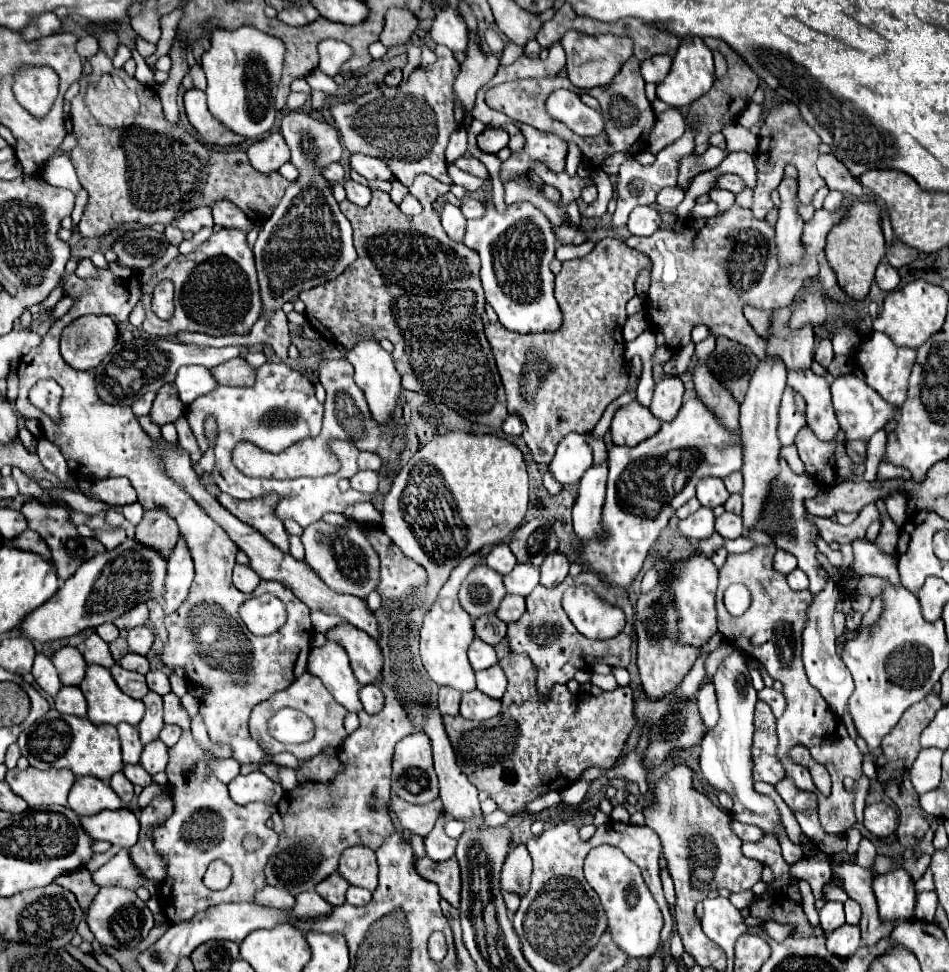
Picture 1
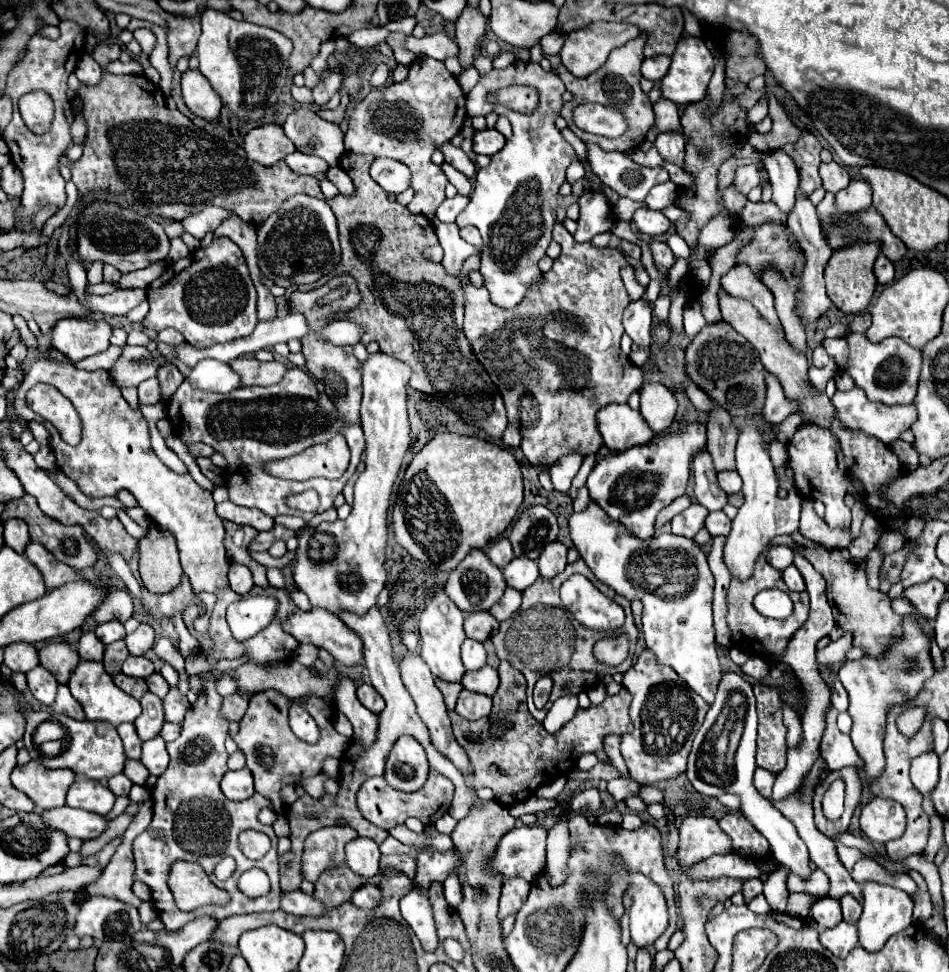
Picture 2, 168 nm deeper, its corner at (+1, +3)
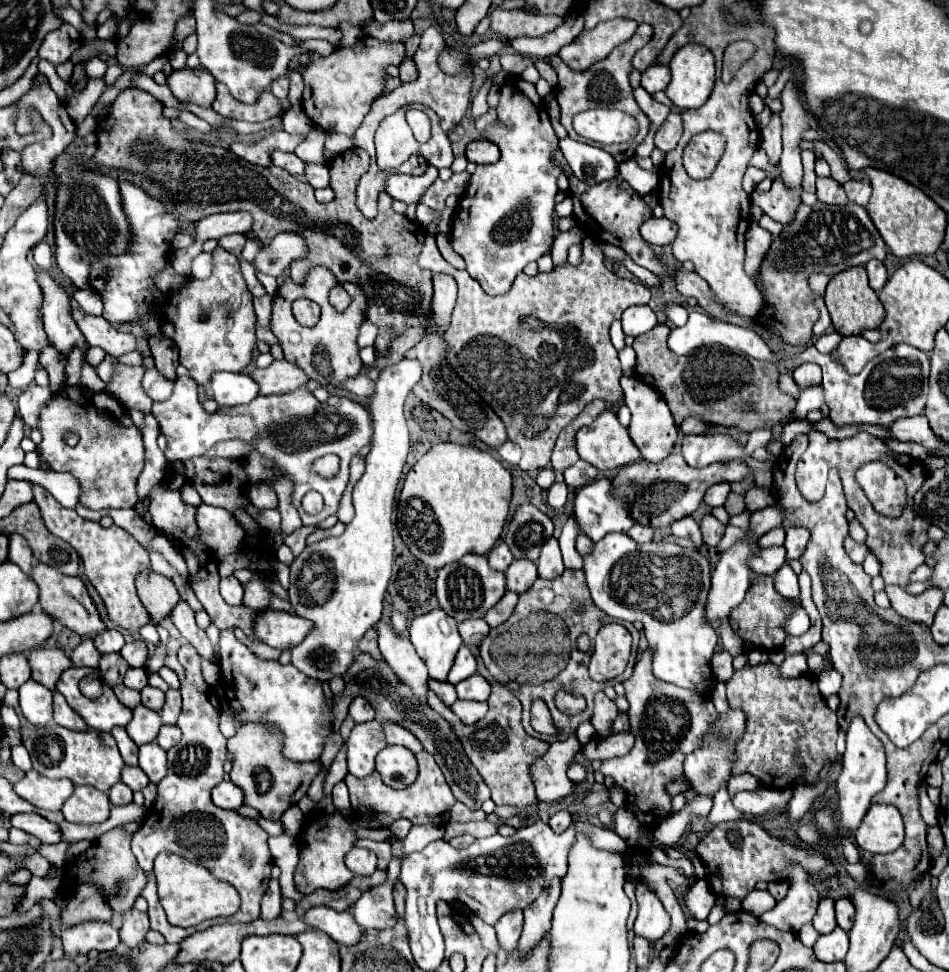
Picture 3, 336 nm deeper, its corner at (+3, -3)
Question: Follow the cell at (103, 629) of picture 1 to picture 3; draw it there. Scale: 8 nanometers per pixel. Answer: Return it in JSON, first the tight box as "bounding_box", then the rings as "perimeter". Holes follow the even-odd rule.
{"bounding_box":[94,629,124,653],"perimeter":[[[108,629],[100,635],[94,637],[94,645],[100,653],[112,653],[112,651],[120,651],[124,645],[124,637],[118,629]]]}

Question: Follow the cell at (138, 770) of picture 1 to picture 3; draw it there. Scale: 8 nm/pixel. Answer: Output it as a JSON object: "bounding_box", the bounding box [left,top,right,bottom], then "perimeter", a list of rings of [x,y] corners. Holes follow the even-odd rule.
{"bounding_box":[122,767,150,791],"perimeter":[[[124,767],[122,769],[122,781],[132,789],[132,791],[142,791],[150,781],[146,777],[146,773],[140,767]]]}

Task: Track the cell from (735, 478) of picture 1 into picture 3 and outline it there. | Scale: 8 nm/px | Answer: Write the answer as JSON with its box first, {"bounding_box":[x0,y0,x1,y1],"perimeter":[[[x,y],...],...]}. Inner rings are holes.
{"bounding_box":[704,483,730,507],"perimeter":[[[716,483],[716,485],[712,485],[712,487],[706,491],[704,501],[706,501],[710,507],[720,507],[720,505],[724,505],[728,493],[730,493],[730,483]]]}

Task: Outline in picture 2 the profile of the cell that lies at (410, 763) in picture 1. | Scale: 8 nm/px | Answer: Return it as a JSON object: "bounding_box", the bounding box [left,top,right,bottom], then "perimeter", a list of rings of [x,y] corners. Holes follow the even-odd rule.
{"bounding_box":[384,735,430,791],"perimeter":[[[404,735],[394,743],[386,759],[384,777],[394,789],[414,791],[420,789],[428,779],[428,769],[430,765],[422,745],[414,737]]]}

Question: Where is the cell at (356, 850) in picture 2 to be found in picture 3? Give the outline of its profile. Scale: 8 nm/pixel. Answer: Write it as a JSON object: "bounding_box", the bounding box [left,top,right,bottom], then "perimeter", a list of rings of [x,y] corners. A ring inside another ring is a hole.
{"bounding_box":[344,847,376,877],"perimeter":[[[352,847],[344,857],[344,863],[354,875],[360,875],[360,877],[372,875],[376,871],[376,855],[362,847]]]}

